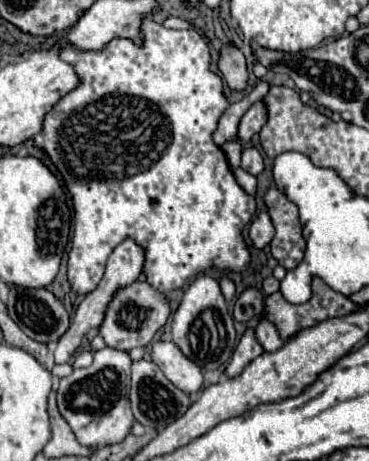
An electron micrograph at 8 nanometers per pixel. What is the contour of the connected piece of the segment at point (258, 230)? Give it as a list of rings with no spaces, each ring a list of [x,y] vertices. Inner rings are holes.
[[[267,212],[257,214],[257,218],[253,220],[253,224],[251,224],[251,228],[249,228],[249,238],[251,238],[253,246],[255,246],[257,250],[265,248],[265,246],[271,242],[273,234],[275,234],[275,230],[273,230],[273,224],[271,224],[269,214],[267,214]]]

